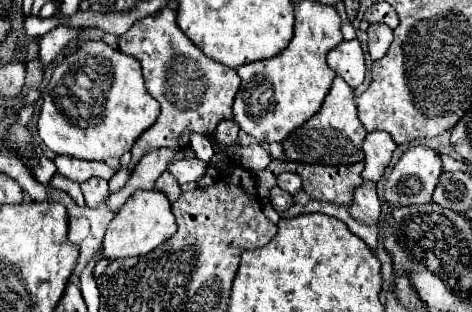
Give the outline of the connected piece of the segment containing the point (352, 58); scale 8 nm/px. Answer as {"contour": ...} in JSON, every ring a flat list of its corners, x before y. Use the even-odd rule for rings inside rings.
{"contour":[[357,39,343,41,327,55,327,65,347,81,349,87,357,89,365,77,365,59,361,51,361,43]]}

